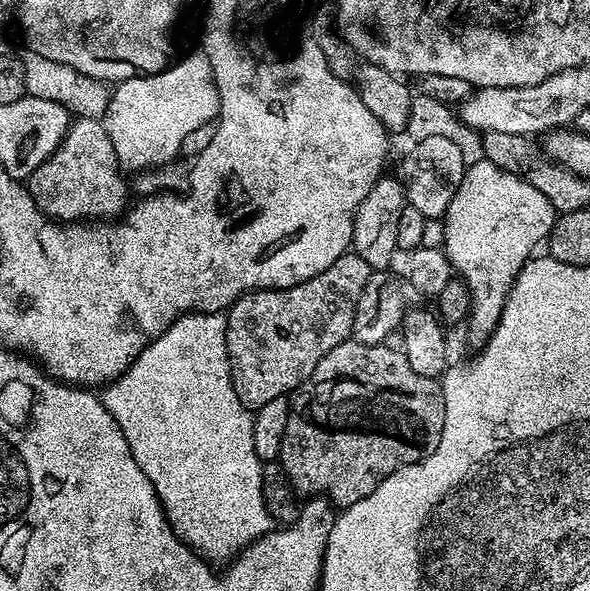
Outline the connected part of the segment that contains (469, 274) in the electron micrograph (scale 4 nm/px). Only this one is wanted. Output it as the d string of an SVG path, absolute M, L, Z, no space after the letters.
M486 159L466 166L461 187L441 221L444 229L441 248L447 253L452 270L467 282L471 292L471 314L465 329L471 332L475 347L486 345L491 338L521 267L531 260L538 250L535 248L550 237L556 216L549 199L525 179Z

